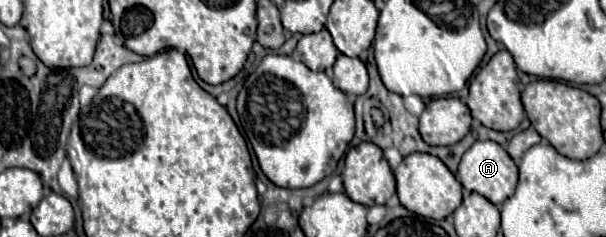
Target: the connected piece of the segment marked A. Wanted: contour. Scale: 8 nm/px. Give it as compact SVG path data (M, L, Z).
M475 141L463 155L457 171L459 183L467 191L475 191L489 199L493 205L501 205L505 199L509 199L515 193L517 185L517 165L515 161L507 155L507 151L497 145L495 141Z

